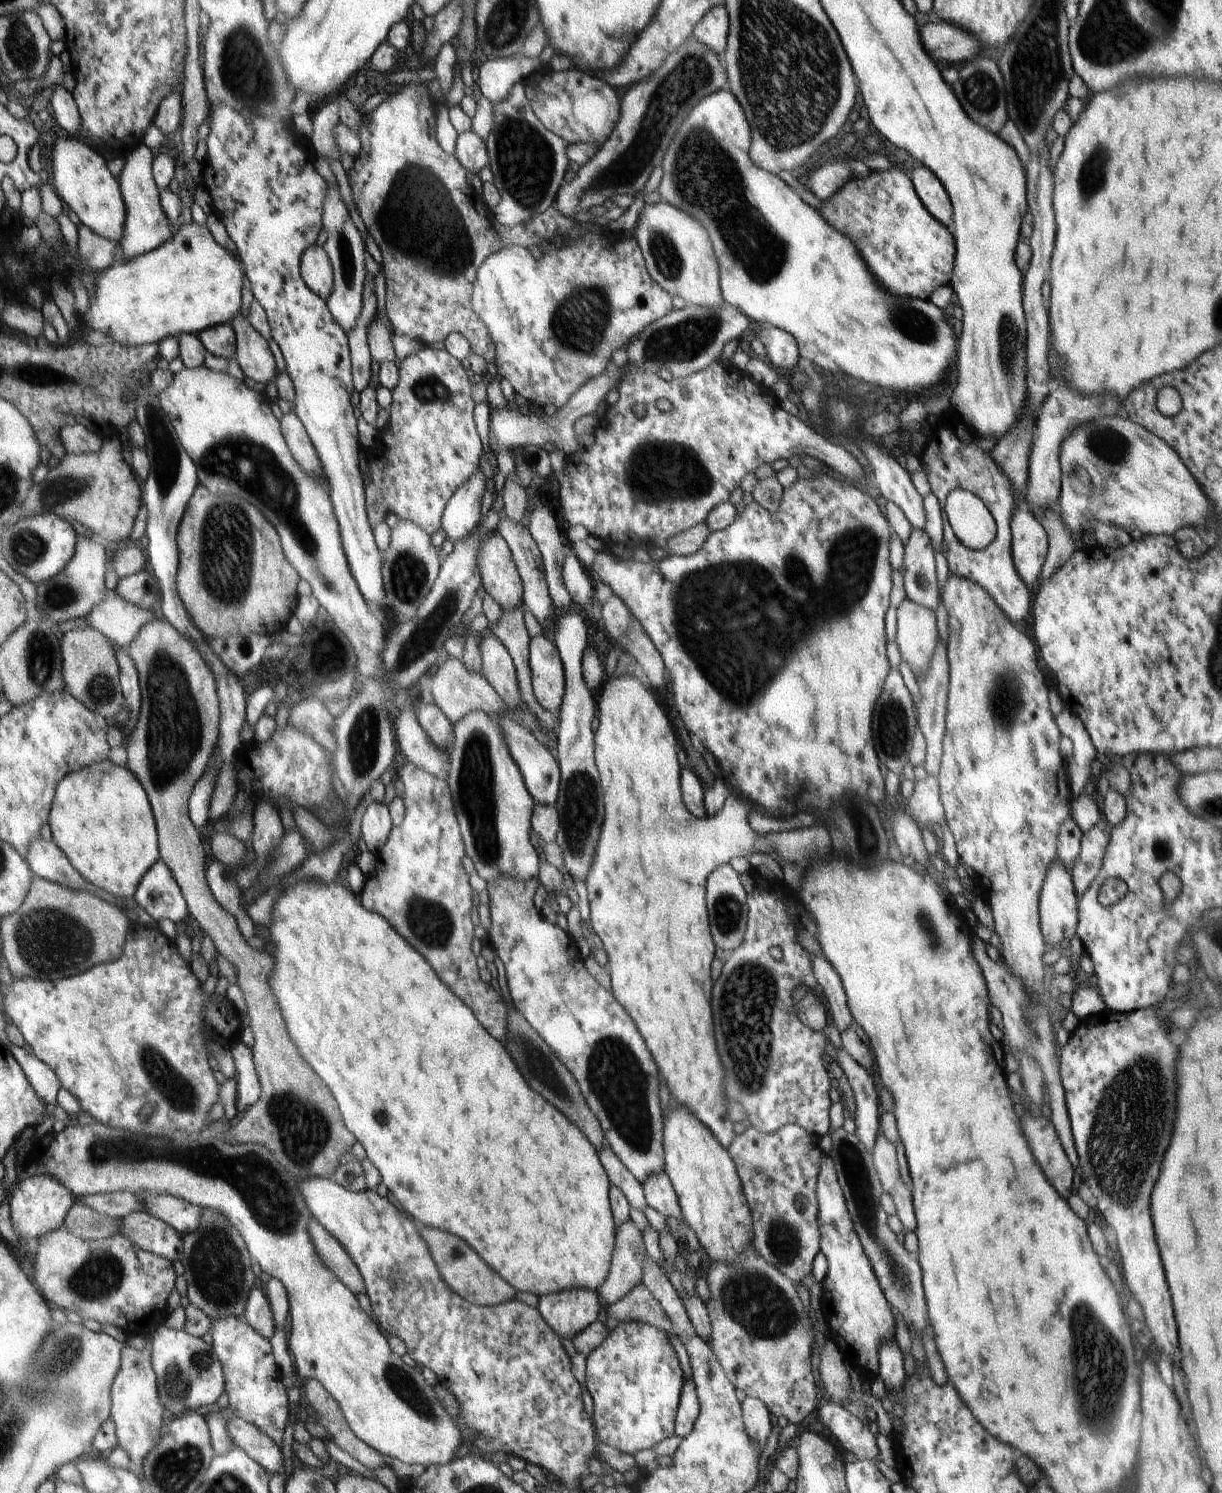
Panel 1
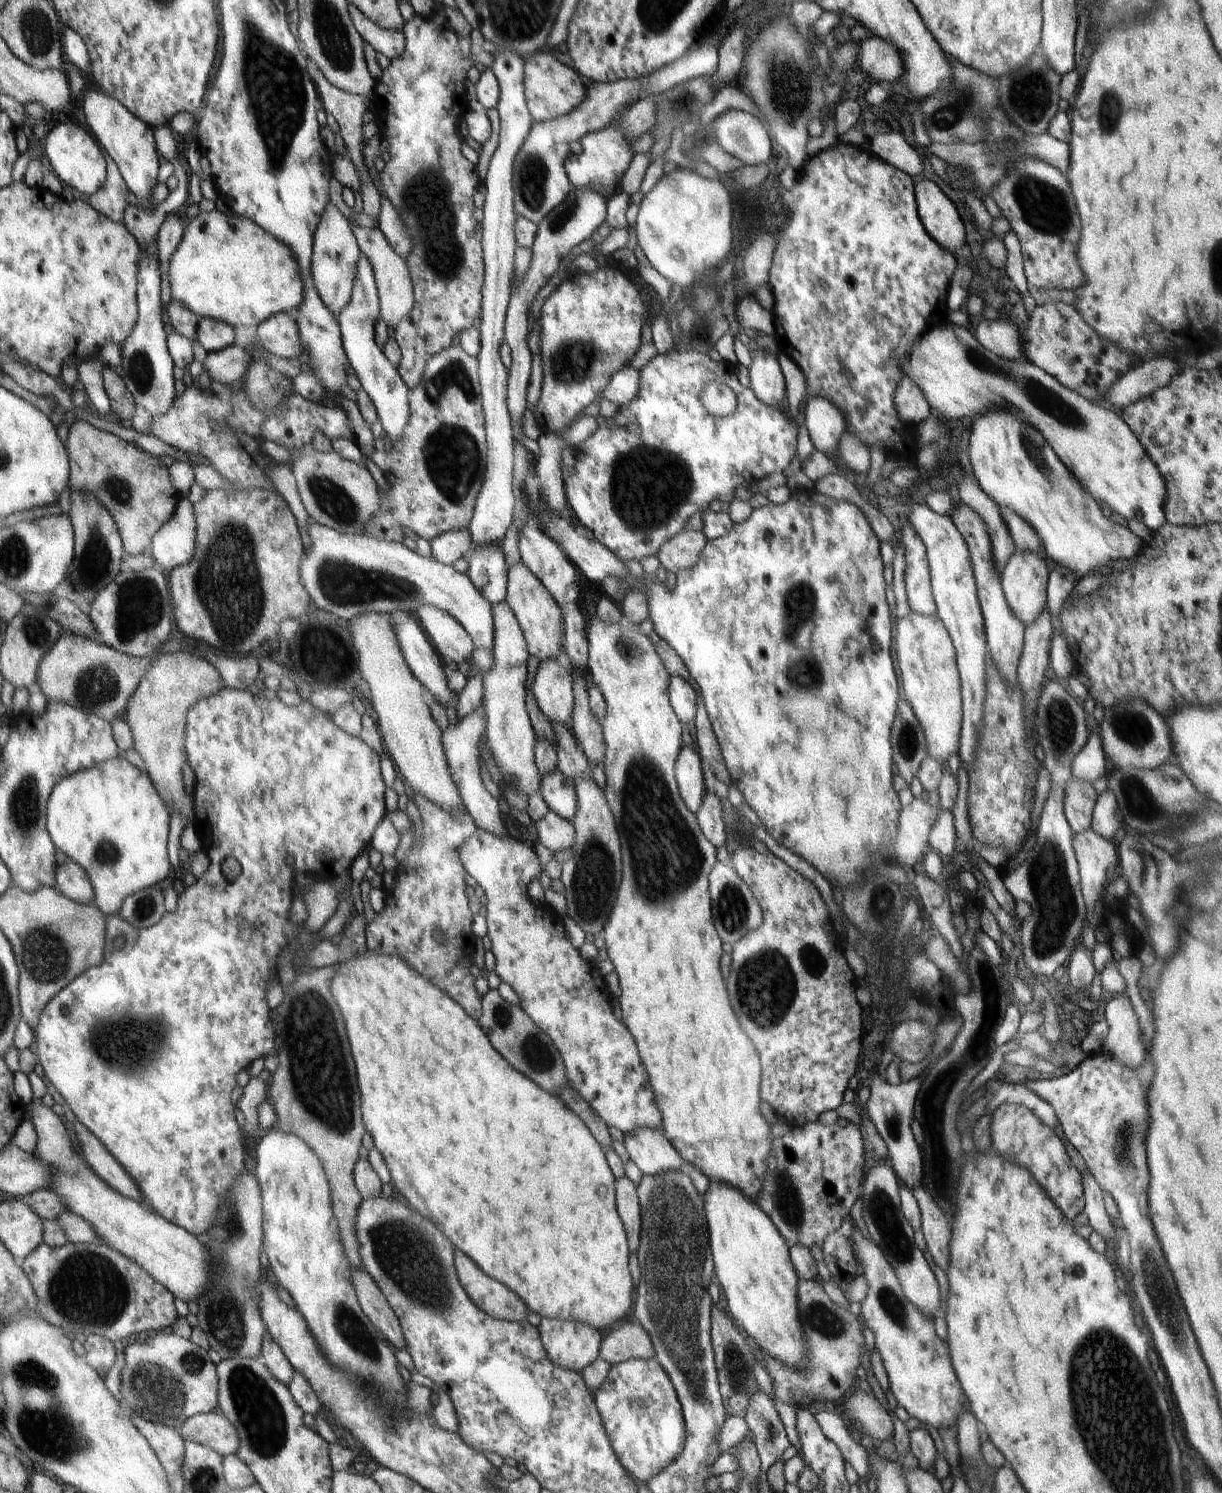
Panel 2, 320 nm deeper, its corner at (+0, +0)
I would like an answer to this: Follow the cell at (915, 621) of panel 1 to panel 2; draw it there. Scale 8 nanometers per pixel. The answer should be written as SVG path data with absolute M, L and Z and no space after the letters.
M910 611L896 624L896 650L902 690L923 728L927 754L946 765L948 757L959 752L963 707L957 654L951 636L937 614L928 616Z

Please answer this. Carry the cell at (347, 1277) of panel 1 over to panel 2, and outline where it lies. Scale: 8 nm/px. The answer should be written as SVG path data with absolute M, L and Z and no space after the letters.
M351 1268L351 1277L359 1305L370 1322L396 1351L407 1350L406 1339L398 1317L372 1277L363 1268Z

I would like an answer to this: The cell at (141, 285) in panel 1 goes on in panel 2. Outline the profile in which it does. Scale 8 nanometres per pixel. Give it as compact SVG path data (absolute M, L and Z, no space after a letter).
M199 211L188 224L168 267L171 298L184 303L198 318L226 322L232 328L258 326L278 313L287 313L303 303L303 280L290 247L246 217L233 213Z

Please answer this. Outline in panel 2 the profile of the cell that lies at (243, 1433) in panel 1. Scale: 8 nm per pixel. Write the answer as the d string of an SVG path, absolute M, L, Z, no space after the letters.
M214 1411L184 1421L179 1435L185 1441L208 1447L223 1457L234 1455L239 1443L236 1429L222 1413Z

